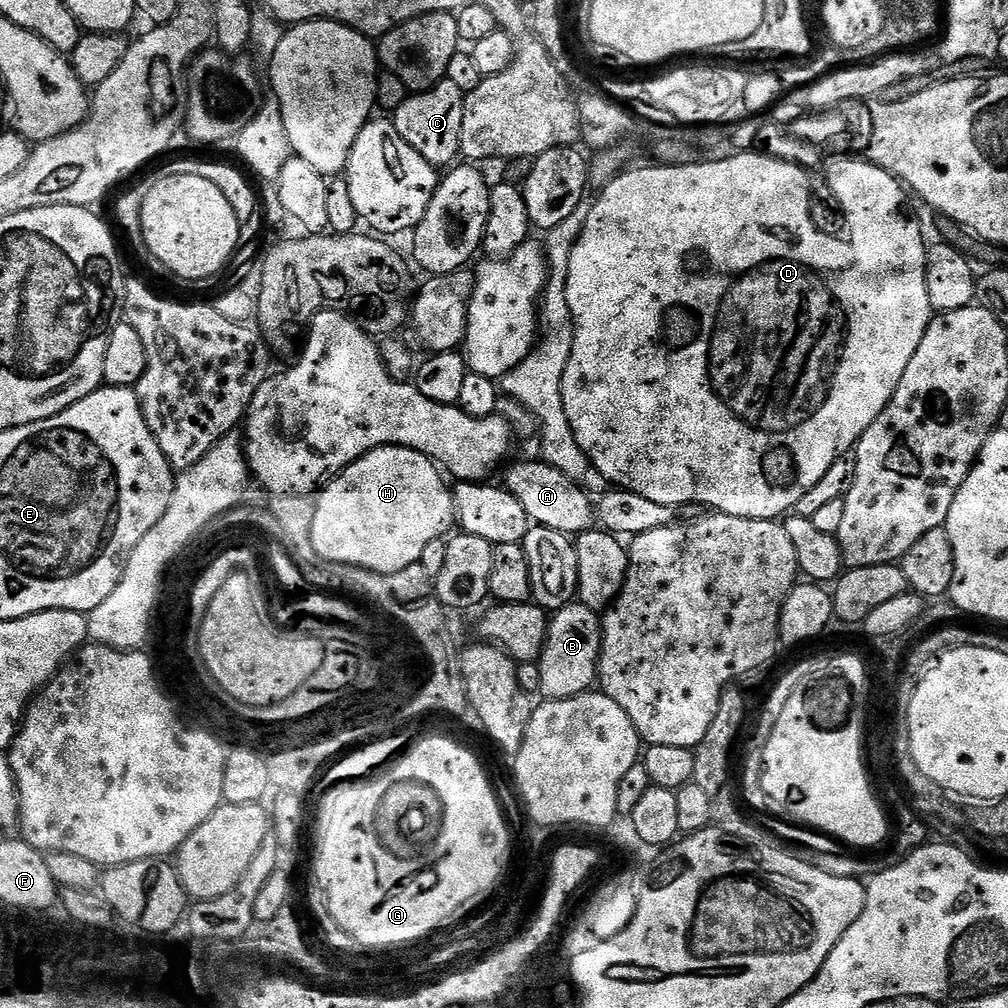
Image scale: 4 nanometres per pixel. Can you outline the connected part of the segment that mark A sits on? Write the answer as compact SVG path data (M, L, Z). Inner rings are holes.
M524 460L521 464L509 463L508 473L502 480L503 487L514 494L518 502L522 502L522 510L526 510L533 525L569 534L589 531L593 527L592 516L594 520L593 497L577 481L566 478L562 470L537 460Z

